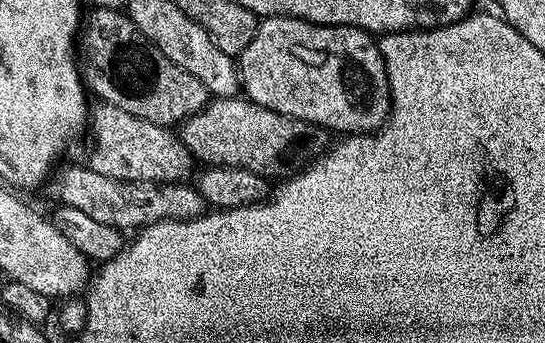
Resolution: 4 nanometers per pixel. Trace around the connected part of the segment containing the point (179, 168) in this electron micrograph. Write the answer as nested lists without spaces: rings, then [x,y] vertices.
[[[101,101],[92,108],[87,124],[87,135],[88,133],[89,159],[87,159],[87,166],[95,173],[103,173],[103,177],[111,177],[119,181],[135,181],[136,183],[179,183],[188,180],[194,174],[194,157],[183,145],[181,136],[176,130],[160,127],[151,121],[143,121],[143,117],[131,117],[131,113],[123,113],[123,109],[110,103]]]

